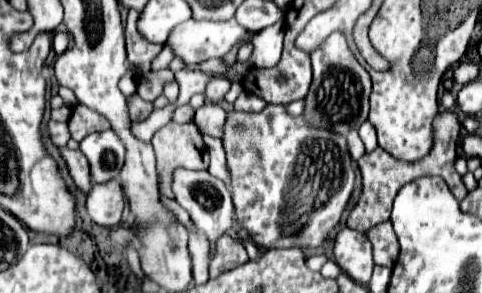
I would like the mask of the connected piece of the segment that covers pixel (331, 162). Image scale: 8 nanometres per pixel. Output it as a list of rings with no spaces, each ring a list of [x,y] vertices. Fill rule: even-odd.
[[[267,105],[259,113],[241,113],[235,109],[229,111],[221,139],[231,171],[235,219],[243,229],[253,231],[253,241],[257,243],[257,247],[261,247],[263,251],[283,247],[323,247],[329,239],[329,233],[339,225],[341,215],[355,189],[355,165],[347,149],[347,139],[325,127],[311,125],[303,115],[295,117],[287,113],[285,105]],[[237,123],[245,125],[245,131],[237,131]]]

